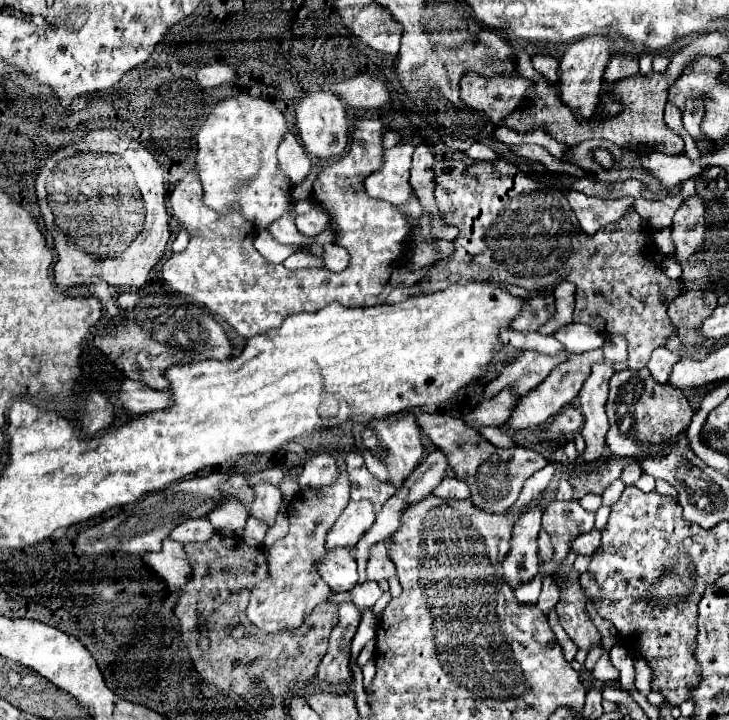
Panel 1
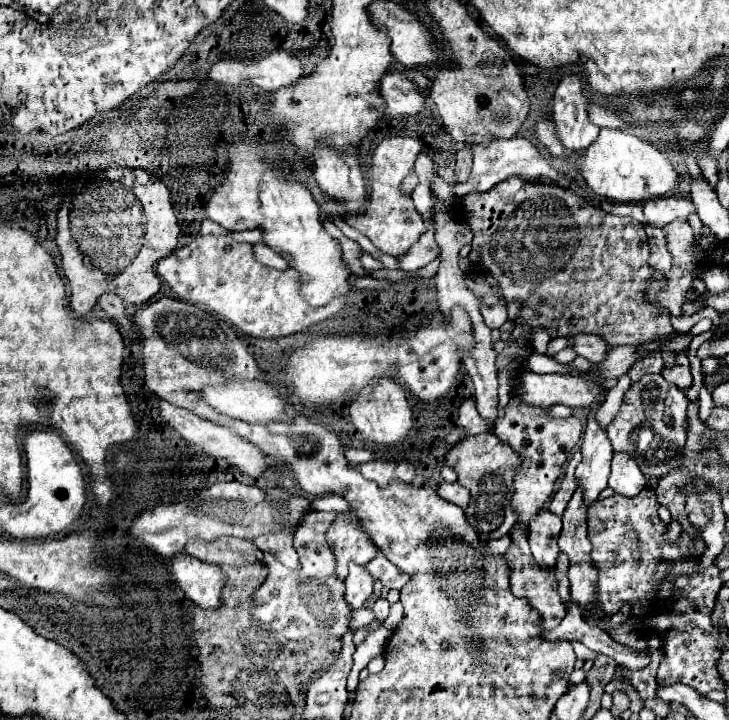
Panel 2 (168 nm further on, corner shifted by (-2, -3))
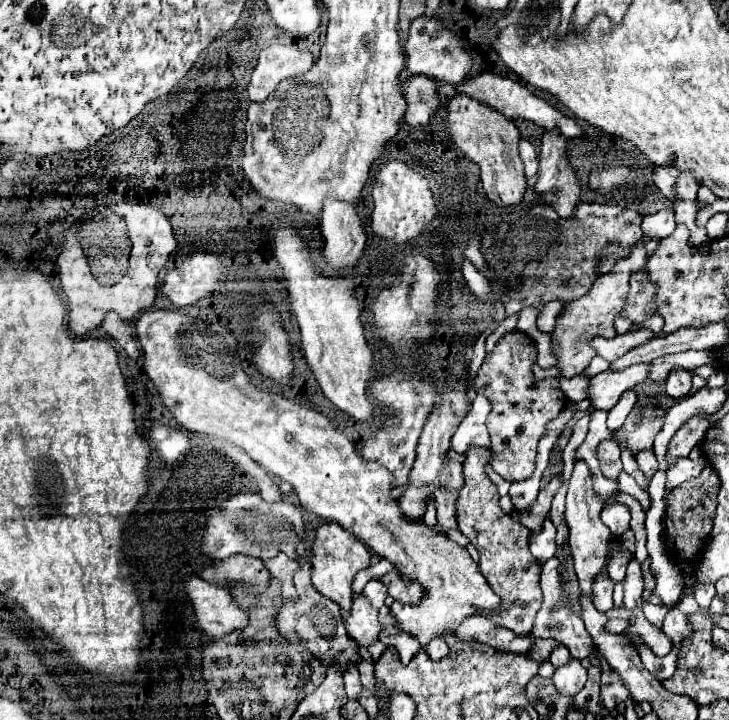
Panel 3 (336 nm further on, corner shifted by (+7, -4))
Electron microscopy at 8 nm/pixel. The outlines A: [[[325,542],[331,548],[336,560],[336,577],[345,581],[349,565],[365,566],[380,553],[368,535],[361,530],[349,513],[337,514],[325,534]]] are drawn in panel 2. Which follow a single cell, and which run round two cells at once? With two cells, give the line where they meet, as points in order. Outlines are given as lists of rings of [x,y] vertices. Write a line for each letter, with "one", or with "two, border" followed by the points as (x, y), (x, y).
A: one

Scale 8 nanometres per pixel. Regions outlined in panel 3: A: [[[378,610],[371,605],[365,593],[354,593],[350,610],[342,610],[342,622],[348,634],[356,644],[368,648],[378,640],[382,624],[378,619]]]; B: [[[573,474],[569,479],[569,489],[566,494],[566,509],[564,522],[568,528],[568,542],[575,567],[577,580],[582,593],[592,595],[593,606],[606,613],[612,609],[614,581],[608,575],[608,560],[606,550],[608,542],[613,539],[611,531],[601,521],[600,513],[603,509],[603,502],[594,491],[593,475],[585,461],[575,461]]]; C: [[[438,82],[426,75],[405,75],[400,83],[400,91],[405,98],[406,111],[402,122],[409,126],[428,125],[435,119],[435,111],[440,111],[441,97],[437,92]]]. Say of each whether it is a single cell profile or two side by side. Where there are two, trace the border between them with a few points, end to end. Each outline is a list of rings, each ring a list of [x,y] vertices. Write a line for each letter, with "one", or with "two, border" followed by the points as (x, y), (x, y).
A: one
B: two, border (607, 564), (592, 580), (592, 594)
C: one

